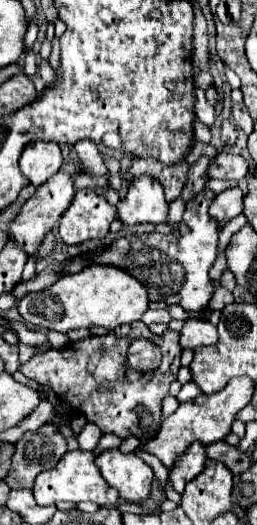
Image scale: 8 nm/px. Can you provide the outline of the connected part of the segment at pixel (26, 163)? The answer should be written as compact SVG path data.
M34 141L26 145L20 157L20 169L28 177L28 181L38 187L48 181L62 167L62 151L54 141Z

